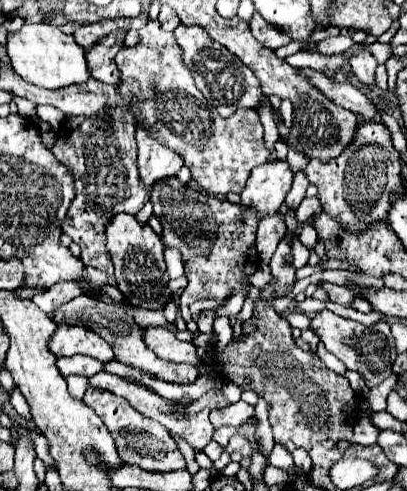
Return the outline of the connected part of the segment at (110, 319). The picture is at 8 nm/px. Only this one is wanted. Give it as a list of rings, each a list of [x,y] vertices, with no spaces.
[[[80,295],[64,305],[60,305],[60,309],[56,309],[56,315],[52,317],[52,321],[56,325],[82,325],[86,329],[92,329],[94,333],[98,333],[104,341],[108,341],[116,353],[116,357],[130,367],[138,367],[138,369],[146,369],[150,373],[154,373],[158,379],[168,381],[168,383],[192,383],[198,379],[198,371],[194,365],[186,365],[186,363],[168,363],[164,359],[160,359],[154,351],[150,351],[142,339],[142,327],[136,325],[132,321],[130,315],[126,315],[122,309],[116,309],[114,305],[106,305],[102,301],[96,301],[92,297]]]

